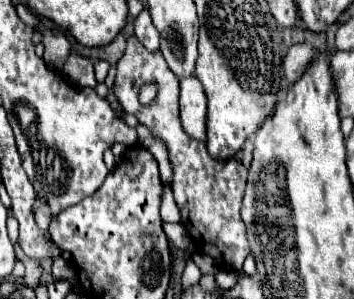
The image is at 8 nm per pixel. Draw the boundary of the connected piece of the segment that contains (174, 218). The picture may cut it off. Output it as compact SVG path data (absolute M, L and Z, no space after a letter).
M165 189L163 201L161 201L161 219L167 223L181 223L181 213L177 209L177 203L173 199L171 189Z

